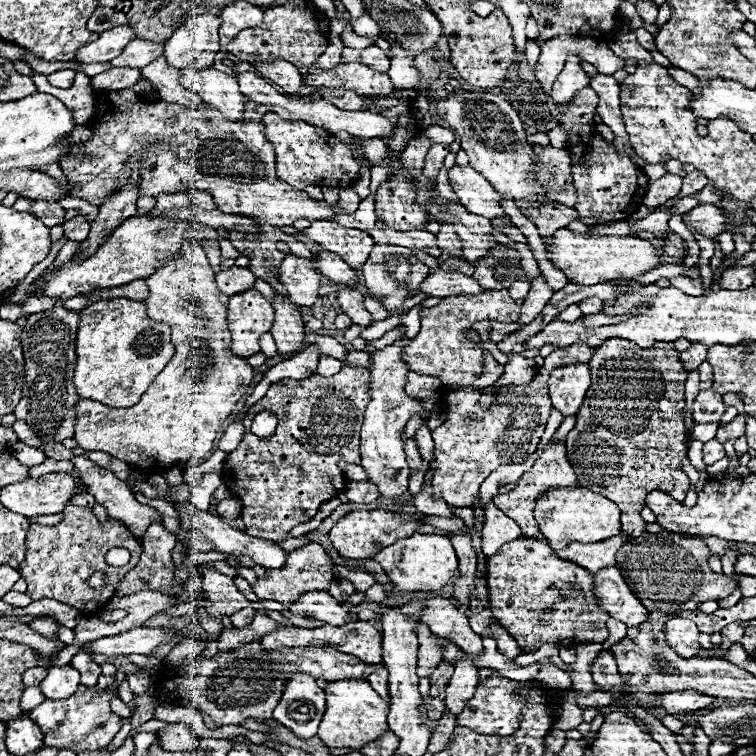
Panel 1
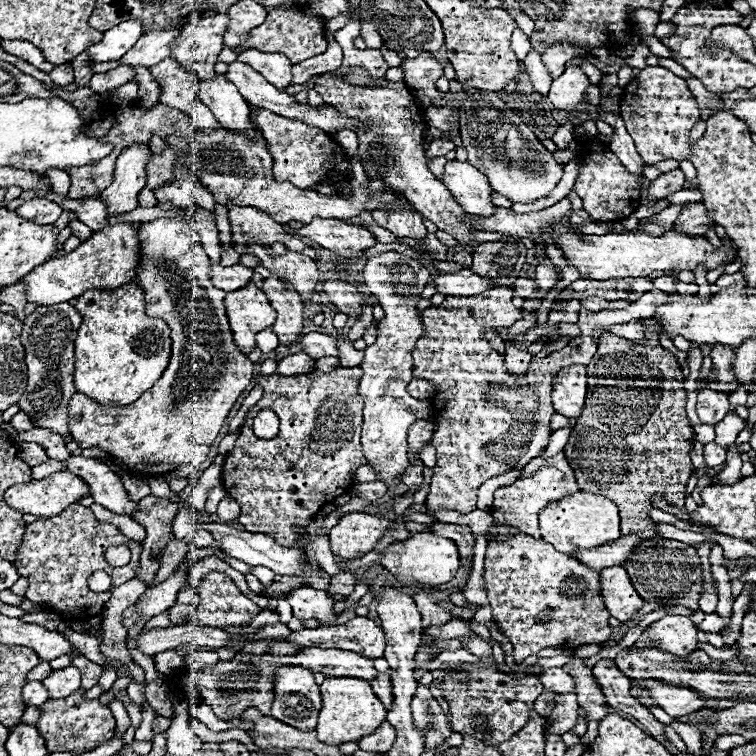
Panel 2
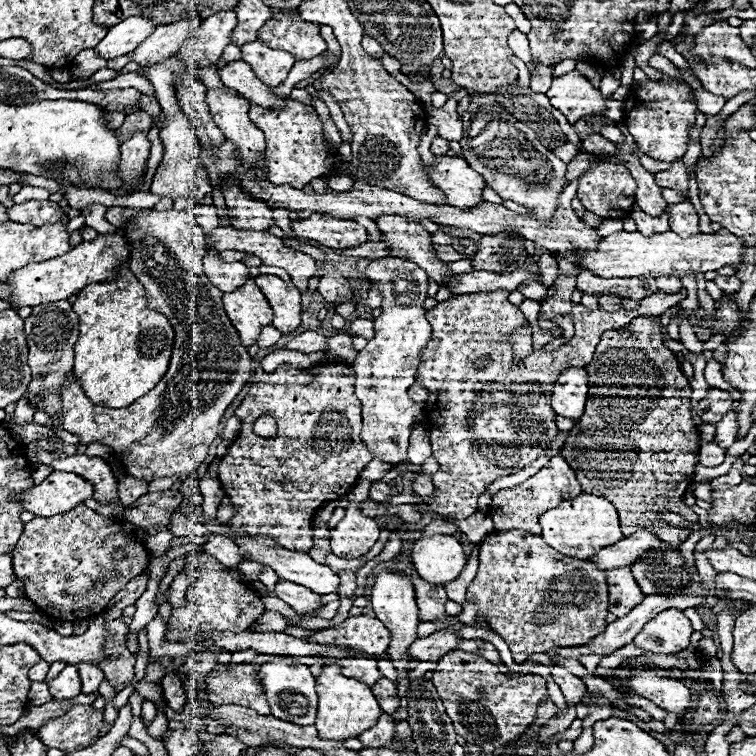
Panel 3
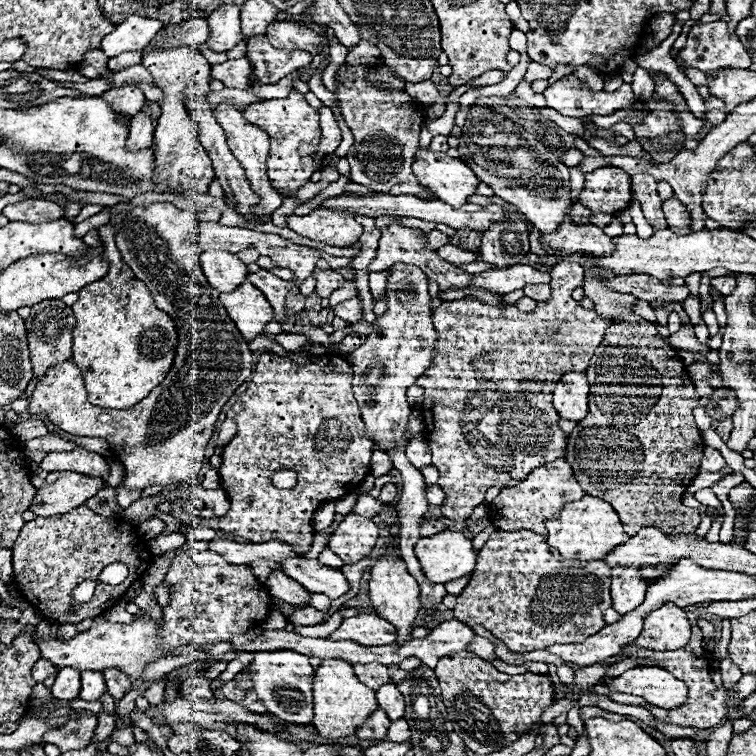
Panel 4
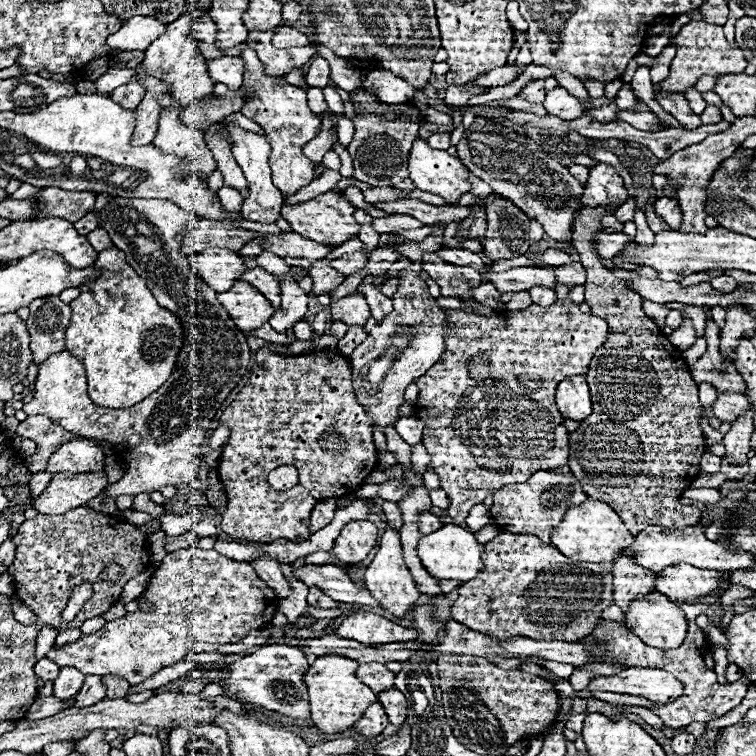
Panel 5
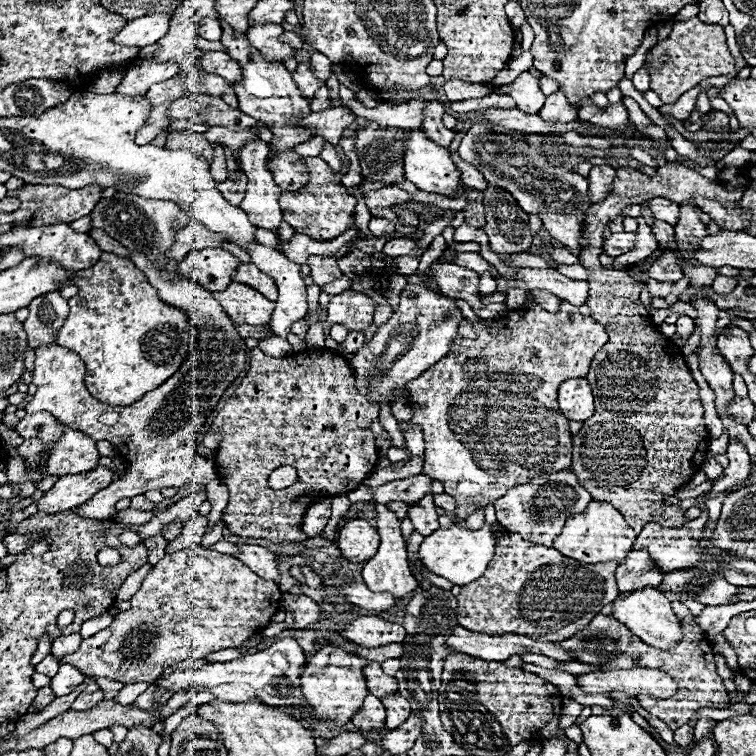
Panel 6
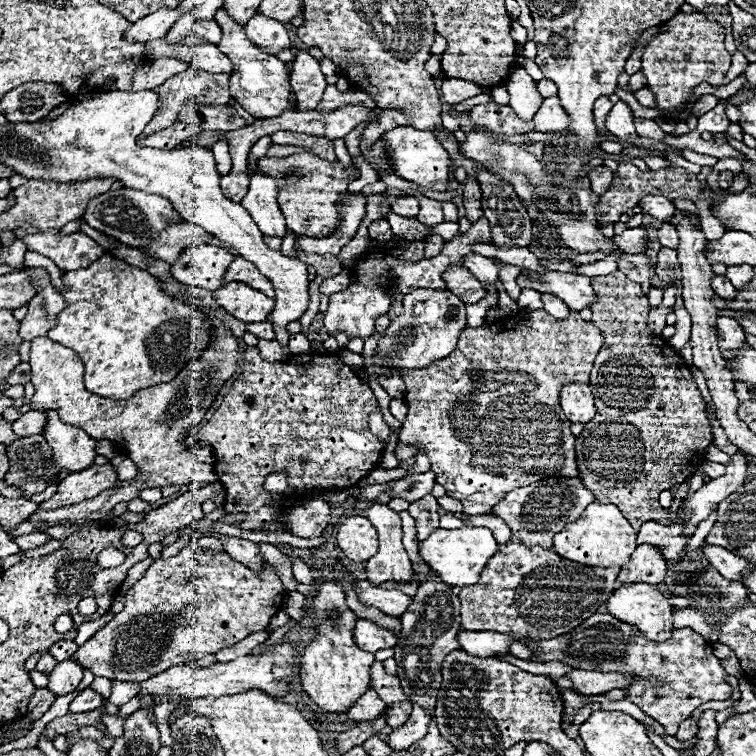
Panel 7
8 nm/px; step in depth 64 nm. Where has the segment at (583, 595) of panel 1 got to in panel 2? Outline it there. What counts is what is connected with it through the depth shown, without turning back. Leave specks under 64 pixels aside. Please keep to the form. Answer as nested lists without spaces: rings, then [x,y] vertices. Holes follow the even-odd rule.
[[[516,532],[508,540],[488,542],[482,578],[486,582],[484,590],[490,602],[492,620],[500,628],[500,632],[508,636],[516,664],[524,662],[524,658],[538,654],[542,648],[548,646],[580,648],[584,644],[604,642],[604,638],[610,636],[610,626],[608,626],[610,614],[600,594],[600,574],[590,566],[582,564],[580,560],[556,552],[552,544],[544,542],[542,538],[532,538],[528,534]]]

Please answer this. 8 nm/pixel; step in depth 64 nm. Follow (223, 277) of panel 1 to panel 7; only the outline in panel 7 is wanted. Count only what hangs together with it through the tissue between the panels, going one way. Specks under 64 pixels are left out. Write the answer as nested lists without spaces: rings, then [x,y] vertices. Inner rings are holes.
[[[196,244],[180,254],[170,272],[178,282],[194,284],[212,292],[216,290],[216,286],[224,284],[222,276],[232,258],[234,256],[220,246]]]

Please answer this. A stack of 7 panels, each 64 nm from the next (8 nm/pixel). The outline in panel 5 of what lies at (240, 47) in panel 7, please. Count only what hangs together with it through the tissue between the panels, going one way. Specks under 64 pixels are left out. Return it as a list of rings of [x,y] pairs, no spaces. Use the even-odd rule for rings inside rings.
[[[242,42],[240,58],[244,60],[244,68],[246,68],[242,88],[248,90],[248,98],[240,112],[252,118],[254,122],[258,122],[266,130],[266,138],[272,144],[272,154],[270,154],[272,182],[284,196],[290,196],[314,180],[312,162],[302,154],[302,146],[312,138],[316,138],[316,134],[320,132],[320,120],[308,108],[306,92],[286,82],[286,76],[268,76],[264,72],[264,64],[258,60],[256,52],[246,42]]]

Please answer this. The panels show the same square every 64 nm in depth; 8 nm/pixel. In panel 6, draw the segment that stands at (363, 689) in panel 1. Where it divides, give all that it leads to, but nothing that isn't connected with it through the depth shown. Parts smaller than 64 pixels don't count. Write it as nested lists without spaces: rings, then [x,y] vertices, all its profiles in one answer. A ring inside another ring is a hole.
[[[322,644],[308,660],[300,676],[302,694],[310,706],[314,706],[316,716],[330,718],[336,722],[336,726],[344,726],[348,720],[352,720],[352,714],[360,708],[360,702],[370,694],[364,680],[364,666],[370,664],[370,660],[360,658],[352,652],[346,652],[338,644]]]

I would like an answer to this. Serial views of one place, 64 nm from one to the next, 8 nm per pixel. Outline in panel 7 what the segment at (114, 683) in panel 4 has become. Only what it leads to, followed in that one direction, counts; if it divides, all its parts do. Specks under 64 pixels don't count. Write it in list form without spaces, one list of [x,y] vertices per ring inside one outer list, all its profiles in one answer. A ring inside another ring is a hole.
[[[96,676],[96,678],[94,678],[94,682],[90,684],[90,688],[92,688],[96,694],[100,694],[100,696],[108,698],[108,696],[110,696],[110,688],[112,688],[112,680]]]

